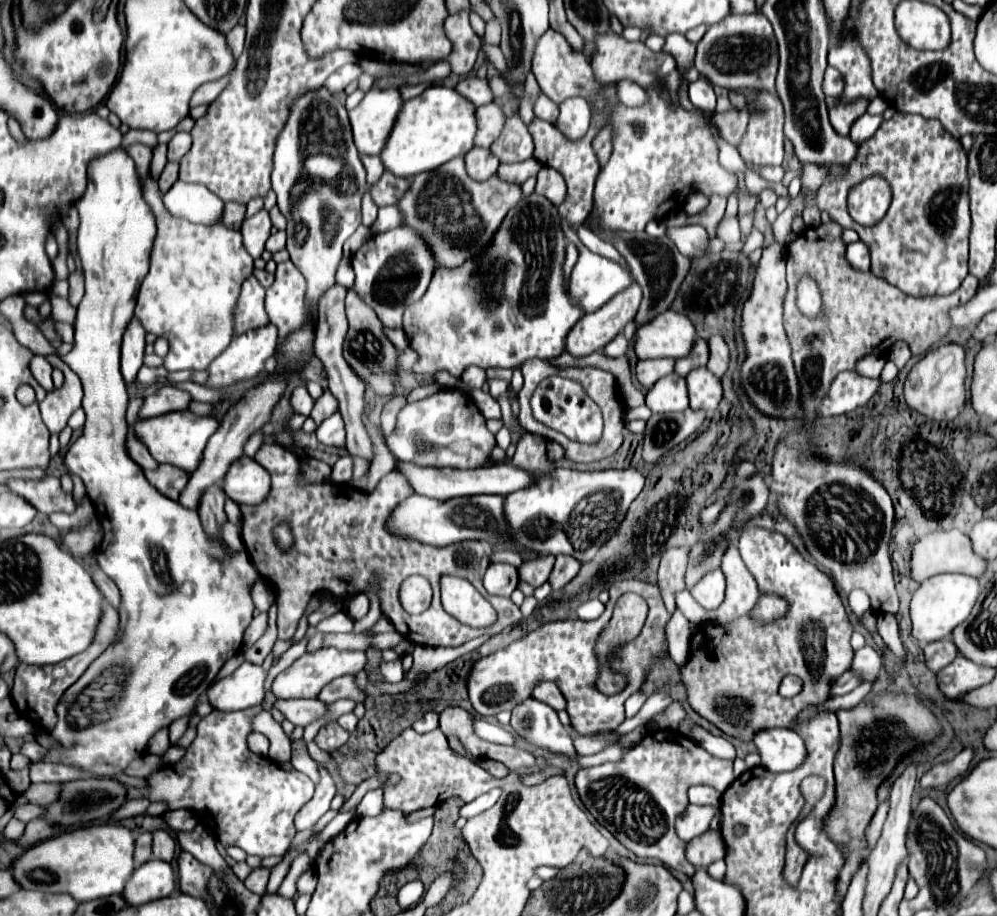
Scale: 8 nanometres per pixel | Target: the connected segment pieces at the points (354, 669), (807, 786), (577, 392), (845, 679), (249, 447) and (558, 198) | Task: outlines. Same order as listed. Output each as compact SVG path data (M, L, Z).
M323 647L315 653L305 653L287 671L279 673L273 681L273 693L277 695L277 699L317 699L319 691L333 679L347 673L359 673L365 667L365 663L367 657L363 651L341 651L333 647Z
M811 775L811 777L807 777L807 779L801 781L801 793L805 797L805 807L801 811L799 821L808 816L813 811L815 803L823 797L823 793L825 793L825 781L821 777L817 777L817 775Z
M547 377L539 383L531 397L531 407L533 407L533 417L547 427L567 435L573 441L579 443L597 443L603 431L603 419L601 419L601 409L587 397L585 389L581 383L565 379L565 377Z
M845 671L841 677L839 677L839 681L831 687L831 695L835 697L835 695L847 695L847 693L851 693L855 687L859 687L861 685L861 677L859 675L855 675L853 671Z
M253 433L253 437L247 439L247 443L243 447L243 455L253 457L261 445L263 445L263 433Z
M541 169L537 175L535 193L547 197L553 205L559 205L565 199L565 181L563 175L555 169Z

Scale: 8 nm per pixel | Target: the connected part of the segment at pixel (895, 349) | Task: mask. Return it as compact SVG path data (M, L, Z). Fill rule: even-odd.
M897 341L897 343L891 347L889 359L891 359L899 369L903 369L903 365L909 361L909 357L911 357L911 351L909 351L909 345L907 345L907 343Z

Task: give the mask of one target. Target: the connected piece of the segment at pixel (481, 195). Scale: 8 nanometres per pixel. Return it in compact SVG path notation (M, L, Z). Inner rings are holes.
M463 157L451 159L443 165L441 171L457 177L467 193L471 193L471 203L481 217L487 233L497 233L503 217L507 217L511 207L515 207L523 199L521 185L517 183L507 183L501 177L491 177L487 181L475 181L467 177Z

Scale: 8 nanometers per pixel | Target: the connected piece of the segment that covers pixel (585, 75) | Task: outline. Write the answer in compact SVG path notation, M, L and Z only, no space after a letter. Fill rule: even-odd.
M547 29L547 33L543 33L543 37L539 37L539 41L535 45L535 57L533 57L531 71L535 73L535 79L541 87L541 91L555 103L563 103L565 99L575 97L575 95L581 95L587 101L595 99L595 95L599 95L599 83L593 79L591 67L585 61L585 57L581 53L573 53L569 43L565 41L565 37L553 29Z

